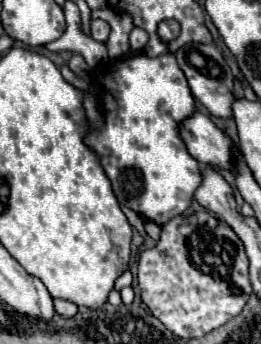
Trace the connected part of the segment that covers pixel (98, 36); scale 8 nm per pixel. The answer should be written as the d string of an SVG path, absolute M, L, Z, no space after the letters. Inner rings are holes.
M92 20L92 38L98 42L106 42L110 36L110 24L106 20Z

